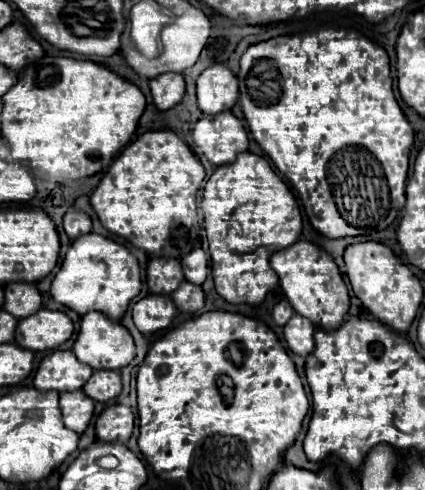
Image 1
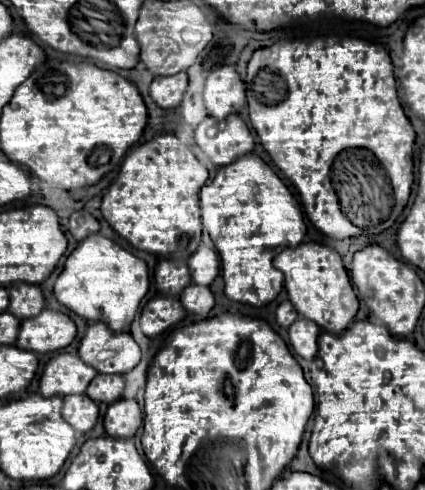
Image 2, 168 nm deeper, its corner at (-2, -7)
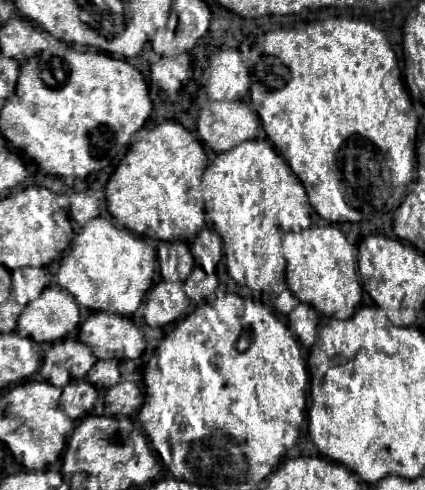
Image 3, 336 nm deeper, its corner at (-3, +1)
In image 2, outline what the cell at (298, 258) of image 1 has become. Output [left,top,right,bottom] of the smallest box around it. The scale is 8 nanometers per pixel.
[274,242,358,334]

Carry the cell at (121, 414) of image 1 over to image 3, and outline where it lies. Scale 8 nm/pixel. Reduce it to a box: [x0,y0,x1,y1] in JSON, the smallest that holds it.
[107,380,145,416]

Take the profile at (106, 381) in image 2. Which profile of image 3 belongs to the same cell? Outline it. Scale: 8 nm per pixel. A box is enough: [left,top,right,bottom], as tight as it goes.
[87,360,119,388]

